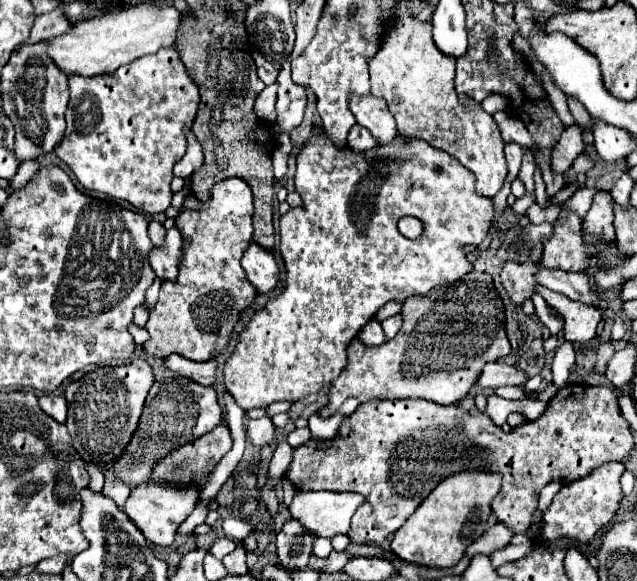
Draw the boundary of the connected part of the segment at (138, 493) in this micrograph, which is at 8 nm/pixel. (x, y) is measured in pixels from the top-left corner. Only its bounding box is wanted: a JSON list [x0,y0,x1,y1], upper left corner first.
[122,475,202,547]

